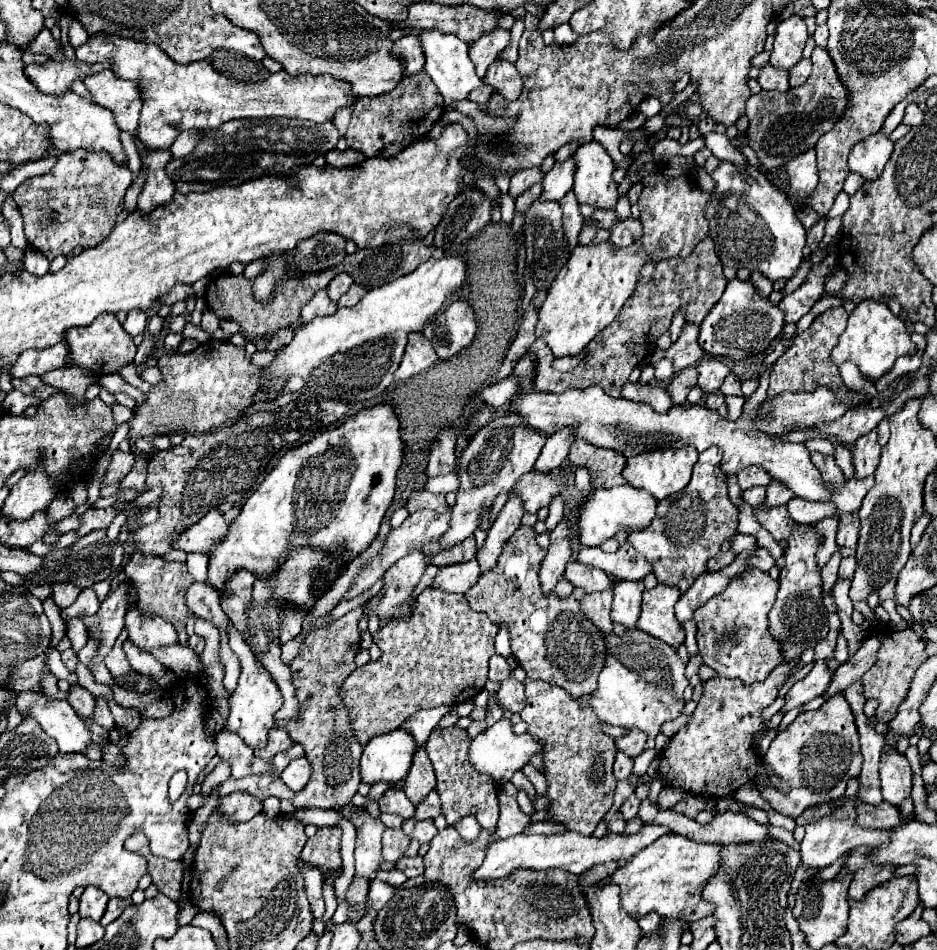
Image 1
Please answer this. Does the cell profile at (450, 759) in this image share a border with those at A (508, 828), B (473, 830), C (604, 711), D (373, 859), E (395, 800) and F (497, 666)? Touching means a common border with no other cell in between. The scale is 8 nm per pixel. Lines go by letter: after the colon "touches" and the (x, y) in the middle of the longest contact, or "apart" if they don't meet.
A: touches (498, 807)
B: touches (471, 815)
C: apart
D: apart
E: apart
F: apart

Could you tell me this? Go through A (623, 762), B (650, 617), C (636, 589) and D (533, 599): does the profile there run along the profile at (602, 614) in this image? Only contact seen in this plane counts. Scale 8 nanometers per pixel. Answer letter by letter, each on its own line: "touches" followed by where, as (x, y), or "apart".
A: apart
B: apart
C: touches (611, 604)
D: touches (589, 617)

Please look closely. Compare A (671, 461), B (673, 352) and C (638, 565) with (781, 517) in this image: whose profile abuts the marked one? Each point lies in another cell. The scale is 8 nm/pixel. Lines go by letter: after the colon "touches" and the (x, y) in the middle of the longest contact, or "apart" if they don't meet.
A: apart
B: apart
C: apart

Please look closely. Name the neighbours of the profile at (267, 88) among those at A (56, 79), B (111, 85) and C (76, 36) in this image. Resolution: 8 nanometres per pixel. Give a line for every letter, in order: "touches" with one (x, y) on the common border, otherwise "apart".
A: touches (97, 61)
B: touches (140, 94)
C: touches (84, 43)

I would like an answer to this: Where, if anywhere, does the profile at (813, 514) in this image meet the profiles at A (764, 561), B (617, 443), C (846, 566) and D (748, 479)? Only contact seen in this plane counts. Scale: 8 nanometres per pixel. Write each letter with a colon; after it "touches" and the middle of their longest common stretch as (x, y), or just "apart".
A: apart
B: touches (818, 501)
C: apart
D: apart

